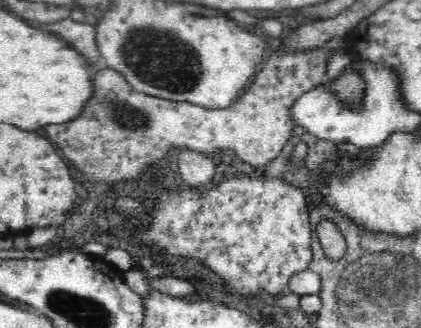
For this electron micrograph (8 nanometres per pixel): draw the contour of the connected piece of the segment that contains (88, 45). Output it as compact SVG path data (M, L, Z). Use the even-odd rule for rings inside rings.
M32 20L30 24L34 28L62 36L64 40L68 40L68 44L72 44L76 50L80 50L82 55L90 60L90 64L94 64L101 55L97 47L95 26L72 22L72 20L62 20L58 24L40 24L40 22Z

